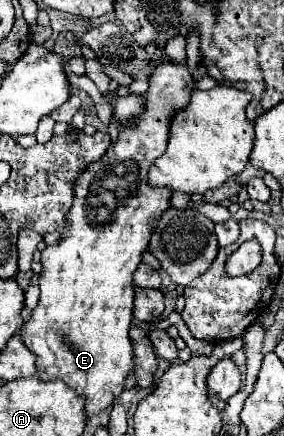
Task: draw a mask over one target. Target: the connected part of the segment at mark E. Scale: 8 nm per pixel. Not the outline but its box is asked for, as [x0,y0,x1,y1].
[21,59,195,413]

